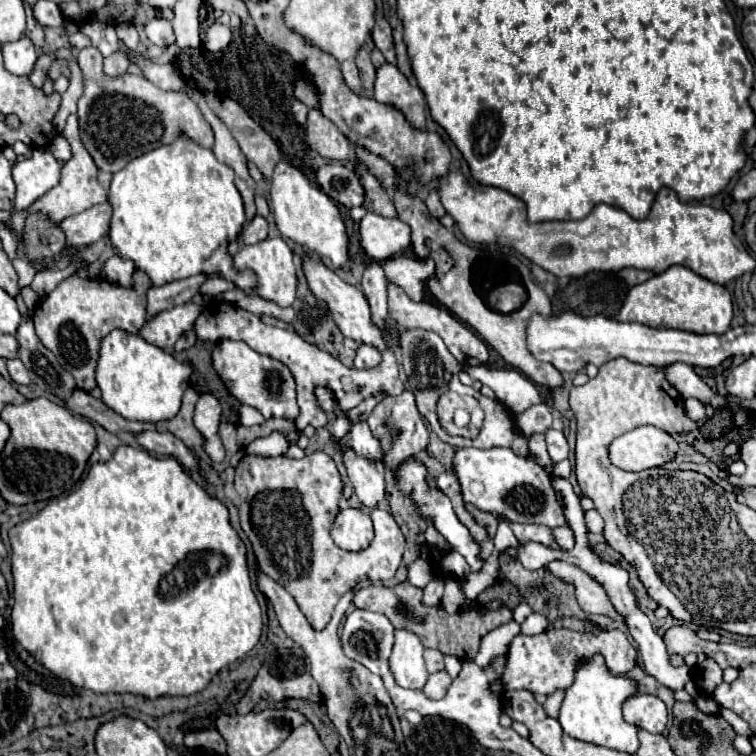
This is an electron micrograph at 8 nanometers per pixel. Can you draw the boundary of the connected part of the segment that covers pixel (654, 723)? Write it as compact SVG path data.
M638 693L624 703L624 719L650 733L664 733L668 723L668 709L662 699Z

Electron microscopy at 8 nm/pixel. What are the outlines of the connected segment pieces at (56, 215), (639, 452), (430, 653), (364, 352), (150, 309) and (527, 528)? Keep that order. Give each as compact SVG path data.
M70 115L68 121L66 121L66 127L62 131L62 135L70 141L70 147L72 147L72 159L64 163L62 167L62 177L60 177L60 183L56 187L52 187L46 195L42 195L36 203L30 205L28 211L46 211L50 215L50 221L54 223L60 223L64 221L66 217L72 217L96 203L104 203L106 201L106 189L100 185L98 181L98 173L100 169L96 167L94 159L90 157L90 153L86 151L84 143L80 141L78 137L78 119L76 115Z
M644 425L616 437L610 443L608 451L612 465L616 465L618 469L644 471L652 467L662 467L672 461L678 445L668 433L652 425Z
M426 649L424 659L426 659L426 667L430 673L444 669L444 655L438 649Z
M360 345L360 349L356 351L356 361L354 367L356 369L372 369L378 367L382 363L382 353L370 345Z
M196 275L182 281L166 283L162 287L150 287L146 291L146 321L180 303L188 303L198 293L198 287L204 281L206 281L206 275Z
M508 521L508 525L510 525L510 529L514 531L514 535L518 537L520 543L538 541L542 545L550 545L554 541L550 527L544 527L544 525L522 525L522 523L514 523L514 521Z

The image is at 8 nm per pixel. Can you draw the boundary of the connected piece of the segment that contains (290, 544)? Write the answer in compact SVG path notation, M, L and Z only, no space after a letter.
M316 451L312 455L306 455L304 459L290 459L286 455L280 455L280 457L244 455L236 467L234 485L240 495L240 503L238 503L240 525L252 543L260 571L272 577L278 585L282 585L296 599L298 607L302 609L306 619L316 629L326 627L330 623L334 607L344 593L348 593L350 589L356 589L360 581L386 581L394 577L396 569L402 563L404 535L400 527L396 525L396 521L392 519L392 515L382 509L372 511L376 535L368 549L350 553L350 551L340 549L332 541L330 527L334 523L334 517L338 515L340 475L338 475L334 461L326 453Z

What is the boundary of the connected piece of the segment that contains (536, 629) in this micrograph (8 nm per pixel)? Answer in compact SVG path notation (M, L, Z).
M532 613L532 615L522 623L522 633L524 633L524 635L538 635L538 633L542 633L546 627L548 627L546 617L544 617L544 615L538 615L538 613Z

